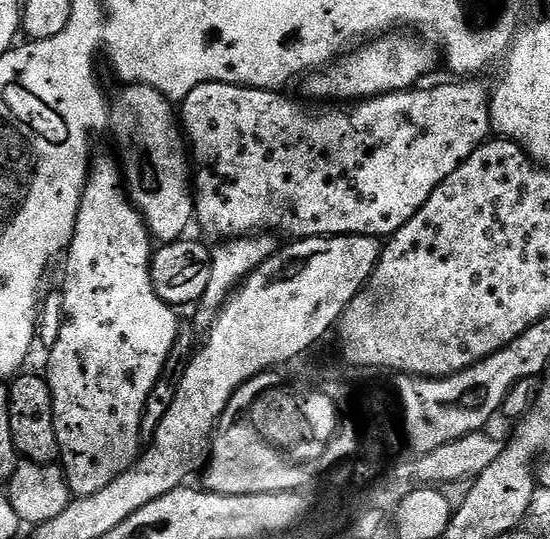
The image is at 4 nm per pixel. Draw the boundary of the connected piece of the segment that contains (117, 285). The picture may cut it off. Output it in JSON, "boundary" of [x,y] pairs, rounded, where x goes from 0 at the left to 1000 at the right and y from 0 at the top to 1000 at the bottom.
{"boundary":[[[185,289],[165,302],[142,384],[135,440],[116,475],[120,521],[109,529],[109,540],[116,553],[120,596],[113,599],[102,642],[87,647],[87,703],[98,740],[109,859],[136,922],[189,909],[218,878],[233,872],[253,844],[262,753],[269,746],[269,731],[276,731],[276,716],[284,716],[295,699],[327,607],[324,586],[316,581],[322,577],[300,564],[276,531],[276,440],[258,395],[238,378],[224,341],[225,328],[209,299],[205,304],[196,291]]]}

